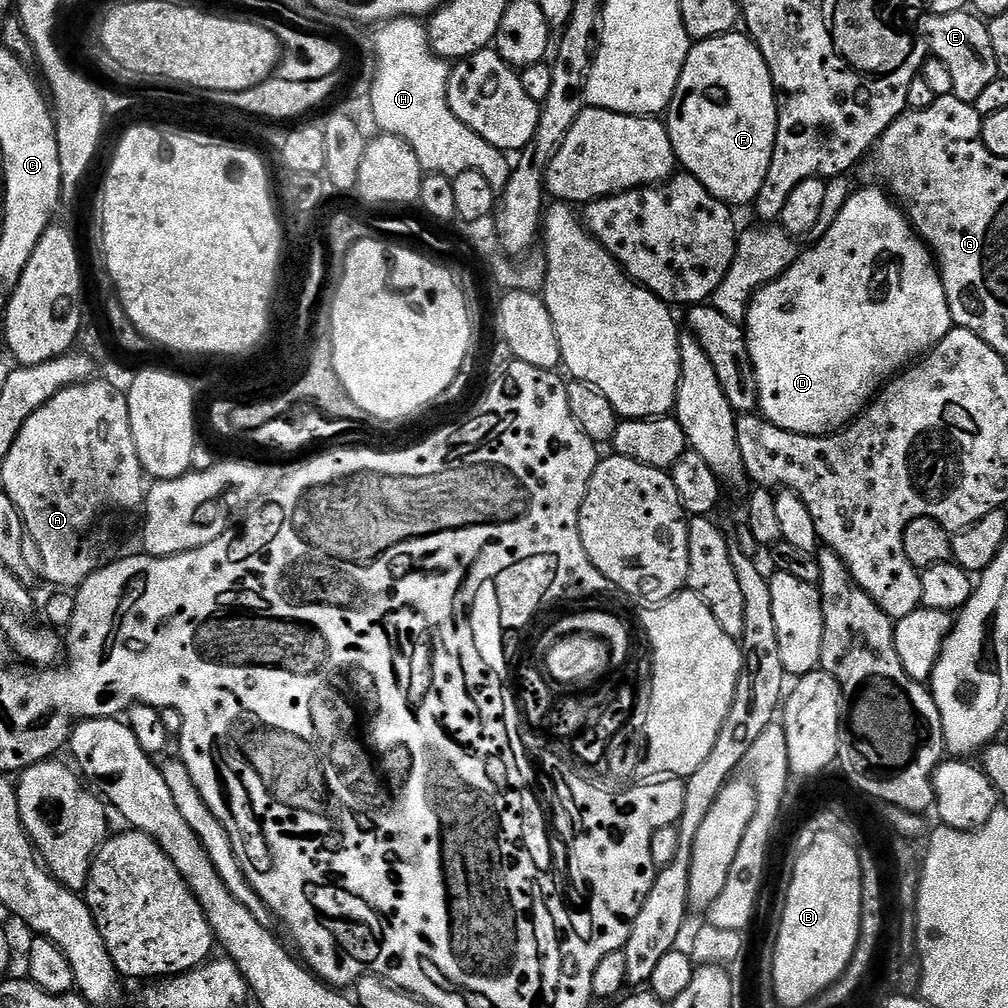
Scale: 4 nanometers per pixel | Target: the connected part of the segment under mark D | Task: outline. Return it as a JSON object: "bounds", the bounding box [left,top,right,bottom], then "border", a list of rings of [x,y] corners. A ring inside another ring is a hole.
{"bounds":[746,187,954,436],"border":[[[883,187],[860,188],[840,208],[840,213],[832,220],[828,229],[823,229],[824,237],[813,248],[805,247],[800,256],[774,282],[756,291],[752,304],[748,307],[746,331],[750,356],[754,362],[754,374],[758,378],[760,391],[759,415],[774,426],[787,432],[803,436],[831,436],[832,433],[848,427],[875,397],[876,393],[893,379],[901,370],[909,367],[917,358],[936,347],[936,343],[951,332],[954,325],[950,306],[946,302],[946,290],[940,277],[940,269],[932,255],[931,248],[916,235],[908,217],[898,207],[895,200]]]}

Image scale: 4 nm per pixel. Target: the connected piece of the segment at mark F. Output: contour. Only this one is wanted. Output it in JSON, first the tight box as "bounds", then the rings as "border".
{"bounds":[666,30,779,205],"border":[[[733,30],[693,43],[666,113],[674,154],[679,167],[687,175],[698,178],[698,182],[702,182],[702,186],[706,186],[706,190],[710,190],[710,194],[723,204],[751,205],[758,190],[762,190],[762,182],[766,182],[766,170],[770,170],[779,117],[772,75],[766,66],[766,58],[762,58],[762,50],[752,41],[751,36]]]}

